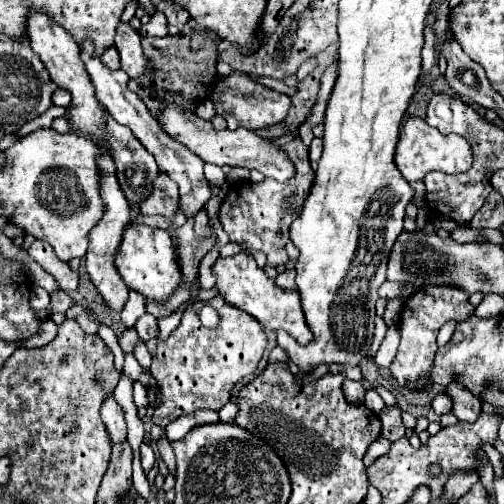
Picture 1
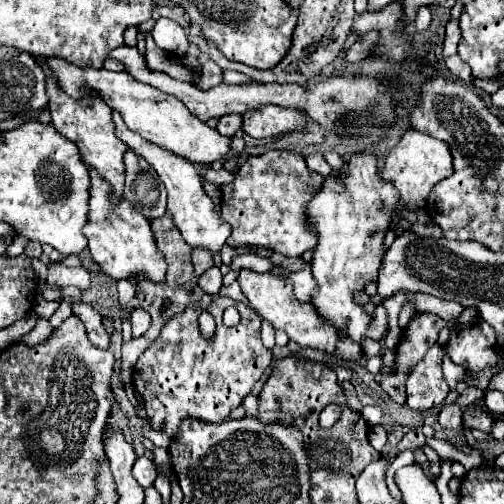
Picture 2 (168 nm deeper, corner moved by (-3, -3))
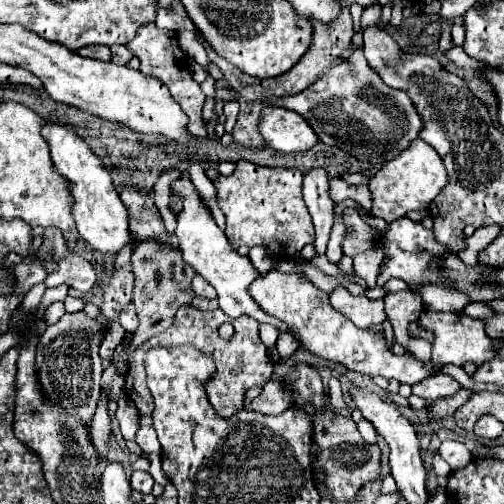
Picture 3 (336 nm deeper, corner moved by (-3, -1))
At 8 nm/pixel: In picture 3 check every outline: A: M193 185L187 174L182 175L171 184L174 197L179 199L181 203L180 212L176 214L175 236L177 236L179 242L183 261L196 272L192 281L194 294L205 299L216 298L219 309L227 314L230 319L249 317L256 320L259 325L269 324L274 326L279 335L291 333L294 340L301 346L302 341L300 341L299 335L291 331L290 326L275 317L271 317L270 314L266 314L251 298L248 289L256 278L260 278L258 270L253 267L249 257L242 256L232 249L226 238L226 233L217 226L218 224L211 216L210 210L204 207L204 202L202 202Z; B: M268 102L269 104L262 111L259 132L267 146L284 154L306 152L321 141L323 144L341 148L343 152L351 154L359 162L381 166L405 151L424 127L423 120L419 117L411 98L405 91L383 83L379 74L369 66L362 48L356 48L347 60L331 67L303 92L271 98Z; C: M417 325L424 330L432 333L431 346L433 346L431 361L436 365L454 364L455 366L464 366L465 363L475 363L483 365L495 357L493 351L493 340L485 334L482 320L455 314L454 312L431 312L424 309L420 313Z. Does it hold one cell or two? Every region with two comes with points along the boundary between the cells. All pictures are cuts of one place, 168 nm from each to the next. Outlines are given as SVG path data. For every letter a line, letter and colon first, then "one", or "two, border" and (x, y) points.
A: two, border (196, 275), (199, 274), (212, 287), (216, 297)
B: two, border (268, 104), (280, 105), (296, 111), (308, 123), (320, 140)
C: one

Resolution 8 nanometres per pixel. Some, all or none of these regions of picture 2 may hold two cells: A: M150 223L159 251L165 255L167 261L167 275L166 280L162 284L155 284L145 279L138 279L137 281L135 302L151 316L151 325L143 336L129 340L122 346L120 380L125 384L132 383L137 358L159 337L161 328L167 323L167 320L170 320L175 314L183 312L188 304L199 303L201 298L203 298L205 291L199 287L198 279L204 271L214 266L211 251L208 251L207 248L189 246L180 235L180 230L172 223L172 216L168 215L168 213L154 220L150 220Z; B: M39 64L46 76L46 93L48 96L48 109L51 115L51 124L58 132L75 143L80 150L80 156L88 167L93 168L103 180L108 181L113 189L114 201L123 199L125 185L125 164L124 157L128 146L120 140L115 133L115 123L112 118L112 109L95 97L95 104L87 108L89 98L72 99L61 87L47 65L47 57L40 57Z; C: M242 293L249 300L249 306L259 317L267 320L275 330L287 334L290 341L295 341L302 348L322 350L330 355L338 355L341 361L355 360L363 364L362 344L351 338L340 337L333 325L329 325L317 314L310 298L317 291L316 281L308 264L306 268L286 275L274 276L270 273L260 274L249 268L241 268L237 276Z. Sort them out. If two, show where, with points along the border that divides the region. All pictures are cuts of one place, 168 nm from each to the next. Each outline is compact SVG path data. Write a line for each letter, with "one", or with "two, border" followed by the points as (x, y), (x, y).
A: two, border (192, 247), (190, 260), (193, 273), (198, 278)
B: one
C: two, border (285, 275), (290, 279), (294, 295), (299, 300), (309, 303)

